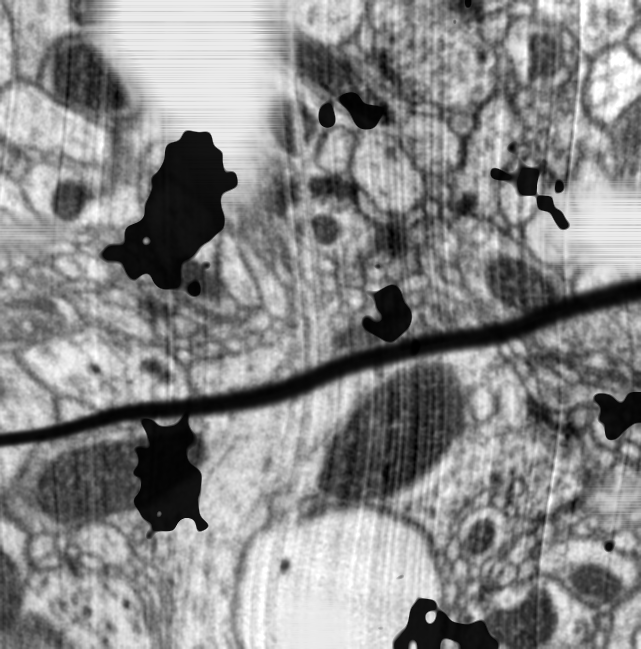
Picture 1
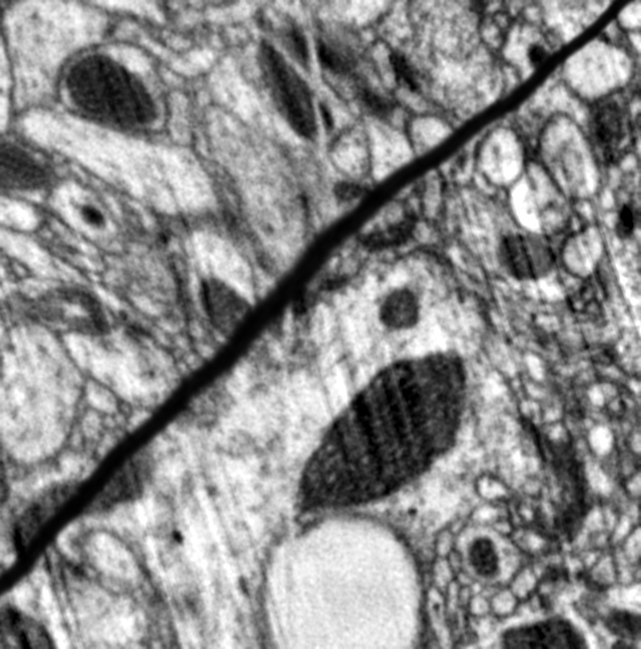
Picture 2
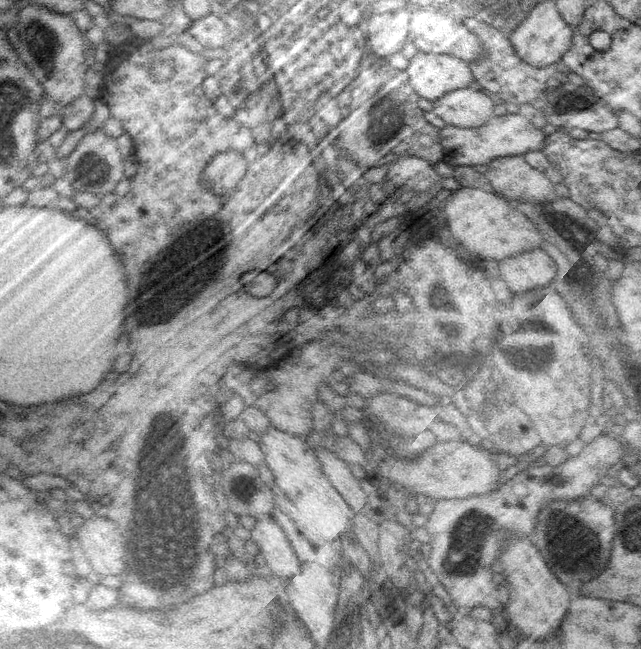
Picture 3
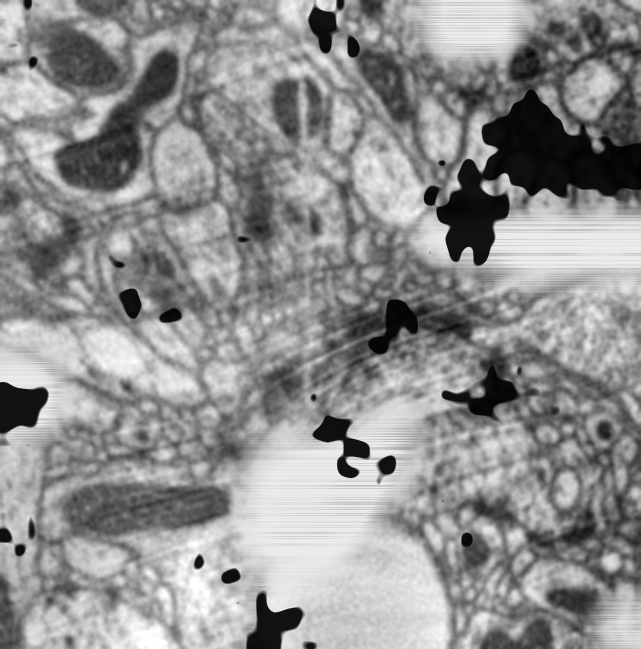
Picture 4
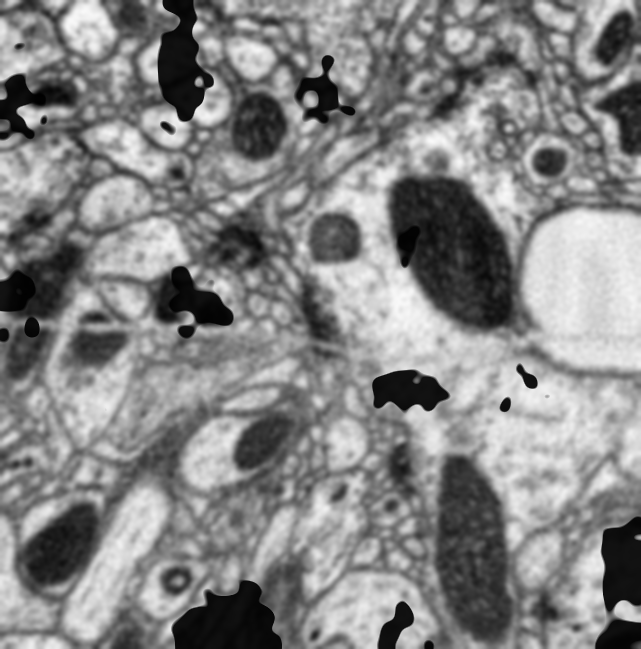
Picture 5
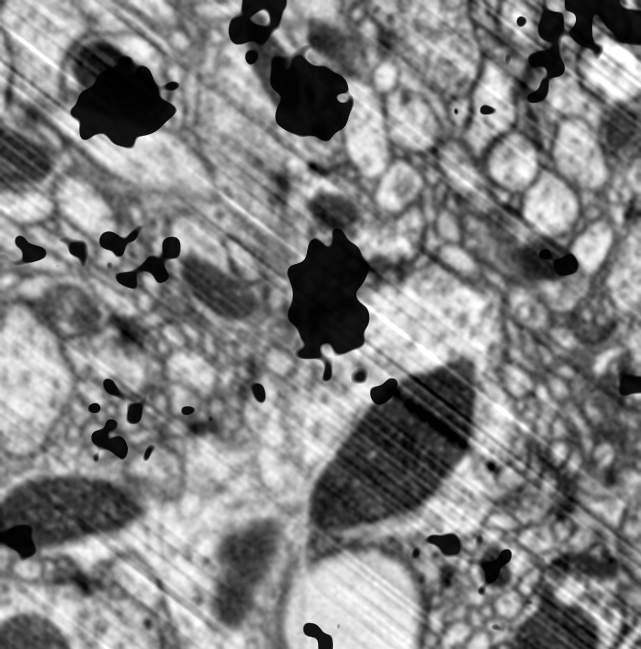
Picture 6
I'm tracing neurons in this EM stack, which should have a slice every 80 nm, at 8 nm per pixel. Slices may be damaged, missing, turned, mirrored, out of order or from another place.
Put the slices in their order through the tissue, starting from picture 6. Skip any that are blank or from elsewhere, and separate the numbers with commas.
6, 2, 5, 1, 3, 4

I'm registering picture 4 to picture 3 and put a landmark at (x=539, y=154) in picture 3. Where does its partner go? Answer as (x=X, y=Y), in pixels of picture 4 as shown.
(x=462, y=101)

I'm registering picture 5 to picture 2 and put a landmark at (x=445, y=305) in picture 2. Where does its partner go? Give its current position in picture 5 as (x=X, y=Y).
(x=329, y=192)

